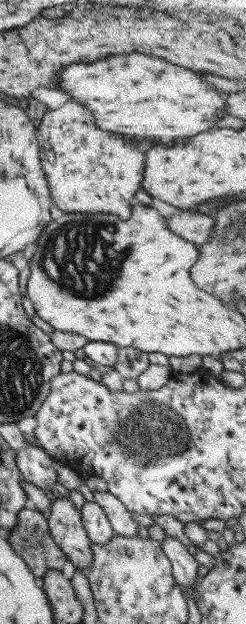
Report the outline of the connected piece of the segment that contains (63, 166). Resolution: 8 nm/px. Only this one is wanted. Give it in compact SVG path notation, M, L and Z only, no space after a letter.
M65 103L62 107L58 109L49 110L43 115L41 119L42 124L38 127L38 145L40 145L40 165L44 169L44 175L46 175L46 183L48 183L48 189L50 189L50 194L52 199L54 199L53 205L56 205L58 209L63 210L67 213L86 213L86 214L96 214L96 213L110 213L112 215L117 215L120 219L128 219L132 211L132 201L136 205L135 193L142 187L143 171L146 161L146 155L144 155L144 161L142 161L142 151L136 149L132 143L128 143L124 137L116 133L111 133L99 129L95 122L95 117L91 111L84 109L85 105L78 105L78 103Z

